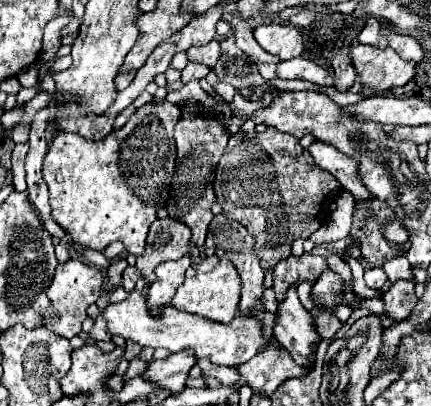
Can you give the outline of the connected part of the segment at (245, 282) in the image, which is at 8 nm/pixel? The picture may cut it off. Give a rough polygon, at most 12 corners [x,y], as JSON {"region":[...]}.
{"region":[[216,215],[206,247],[242,277],[240,311],[262,309],[264,273],[254,237]]}

